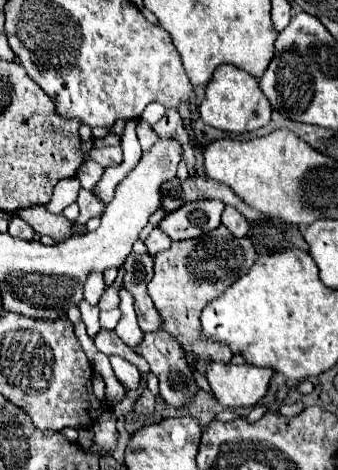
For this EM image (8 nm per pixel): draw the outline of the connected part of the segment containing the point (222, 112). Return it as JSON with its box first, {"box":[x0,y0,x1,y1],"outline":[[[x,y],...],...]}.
{"box":[199,65,271,133],"outline":[[[221,65],[211,81],[207,83],[205,97],[199,105],[201,119],[221,131],[231,131],[231,133],[245,133],[245,131],[255,131],[259,127],[265,127],[271,119],[271,105],[267,103],[267,97],[263,95],[259,87],[259,79],[253,75],[241,71],[235,65]]]}

